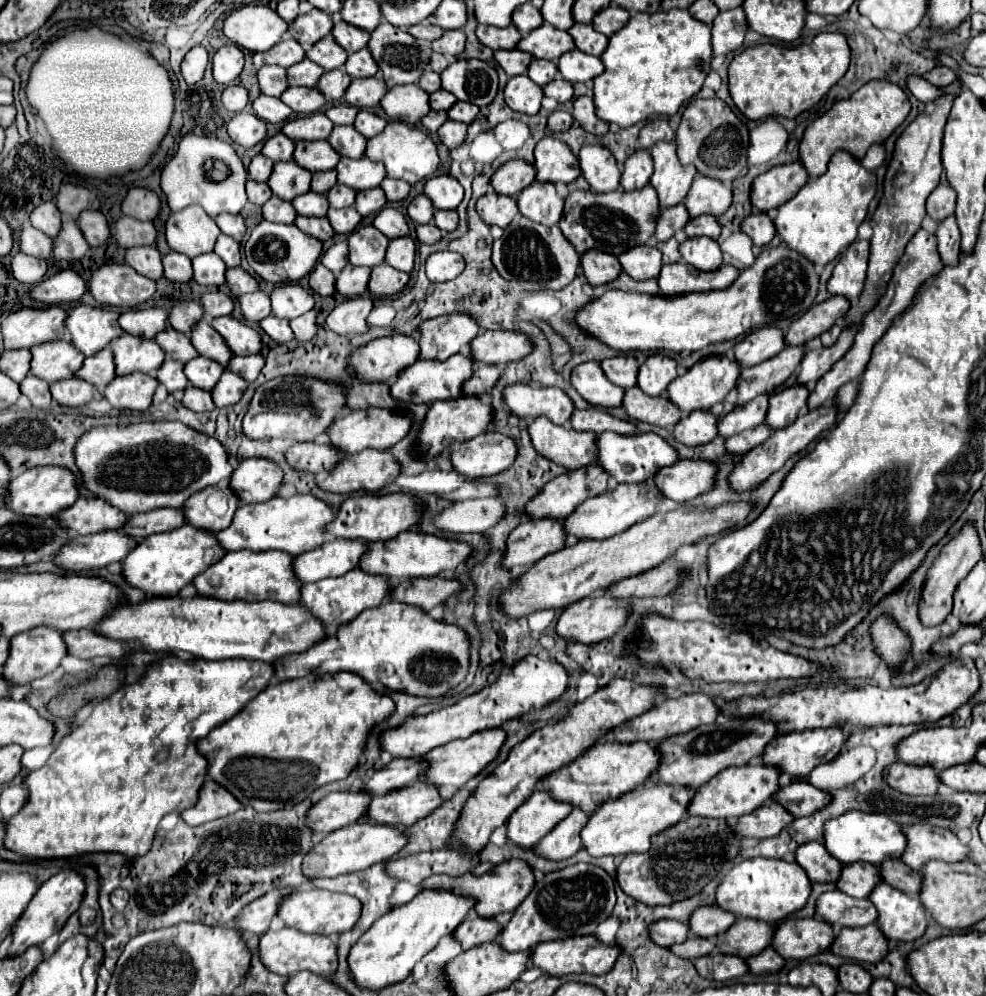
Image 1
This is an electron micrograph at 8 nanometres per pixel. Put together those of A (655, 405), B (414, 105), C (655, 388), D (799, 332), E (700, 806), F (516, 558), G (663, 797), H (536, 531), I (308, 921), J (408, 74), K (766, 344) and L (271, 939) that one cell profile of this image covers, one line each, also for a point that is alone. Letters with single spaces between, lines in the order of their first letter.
A
B
C
D
E
F H
G
I
J
K
L

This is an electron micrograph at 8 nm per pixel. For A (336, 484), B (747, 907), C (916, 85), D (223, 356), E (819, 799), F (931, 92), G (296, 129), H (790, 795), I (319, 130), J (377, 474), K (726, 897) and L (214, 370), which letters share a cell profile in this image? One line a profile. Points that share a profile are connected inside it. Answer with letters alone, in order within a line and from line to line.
A J
B K
C F
D
E H
G I
L

